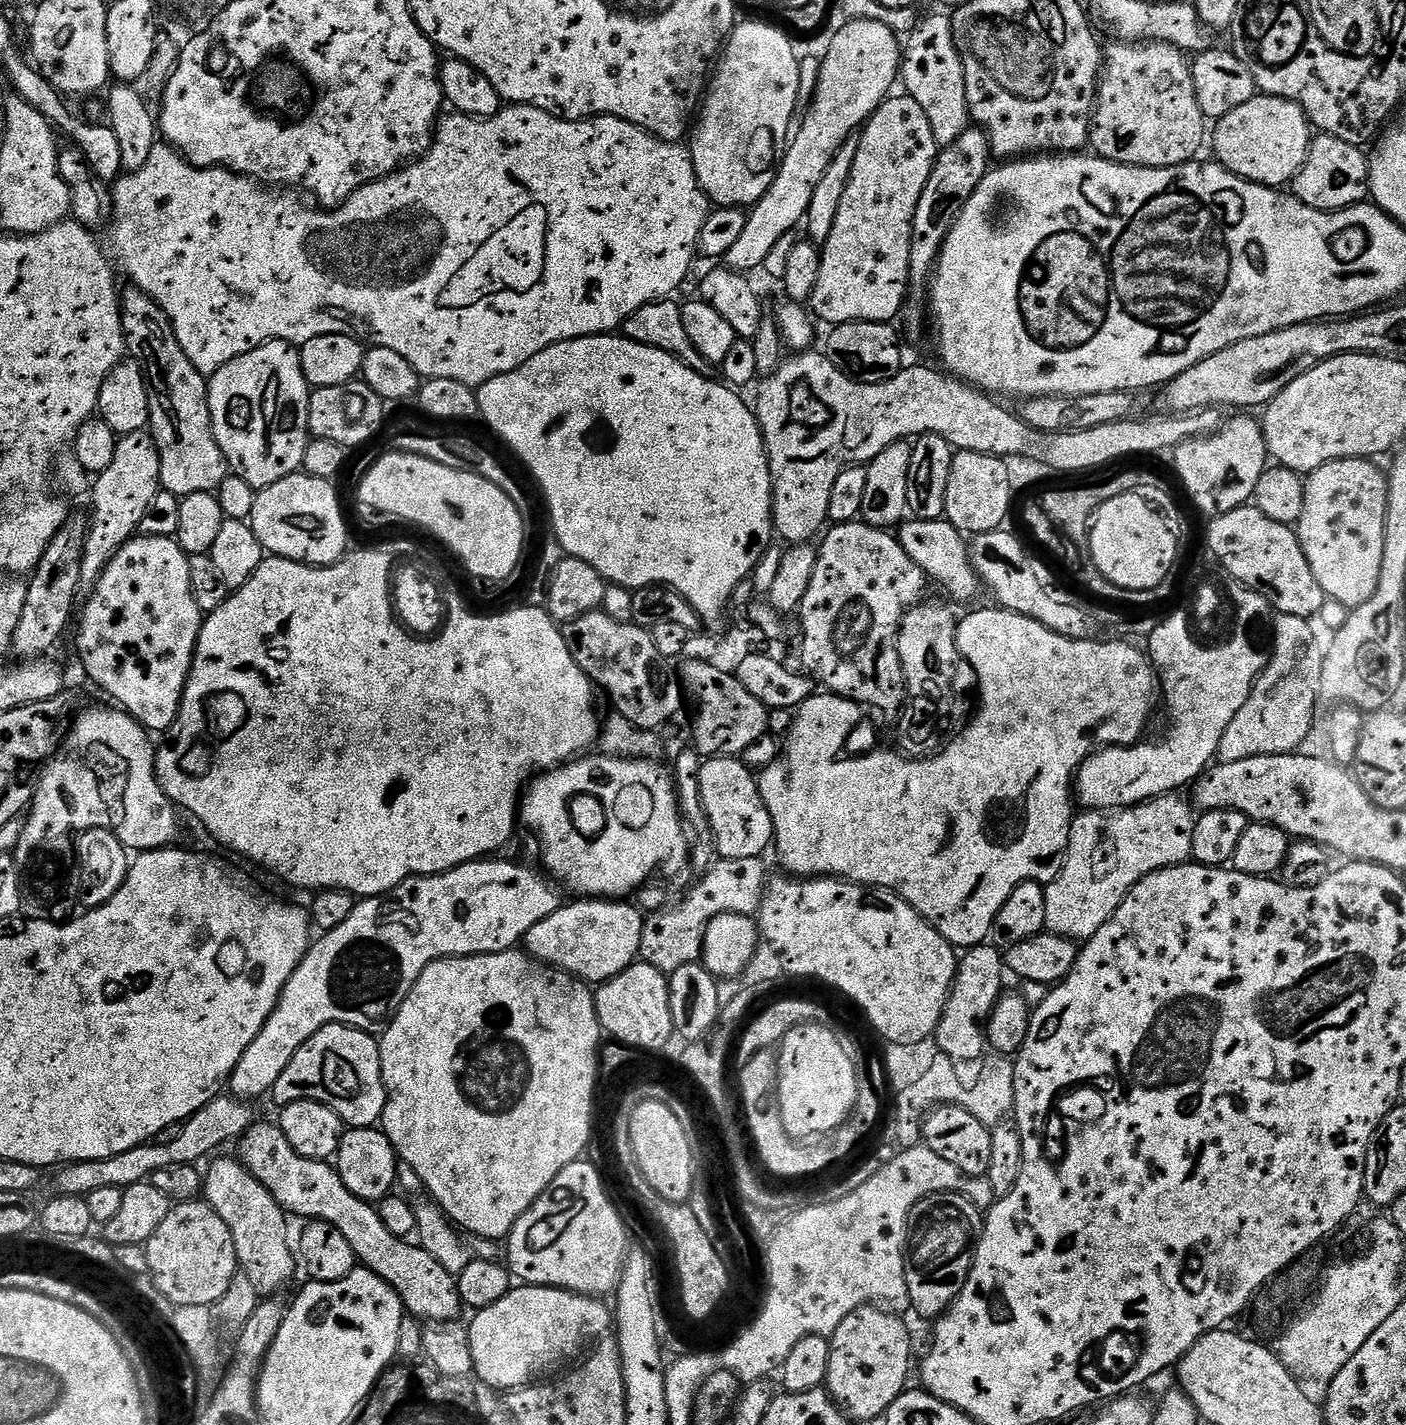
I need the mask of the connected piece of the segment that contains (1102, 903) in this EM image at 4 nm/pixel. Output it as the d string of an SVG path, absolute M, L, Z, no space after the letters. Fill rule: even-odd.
M1183 795L1159 796L1147 800L1145 804L1136 804L1132 808L1122 808L1109 812L1084 810L1073 815L1070 826L1070 842L1064 855L1064 865L1057 876L1046 885L1046 922L1045 929L1059 936L1065 936L1077 942L1089 940L1122 906L1126 894L1142 878L1154 874L1163 868L1172 868L1175 864L1186 864L1192 860L1194 846L1194 826L1197 813L1193 805Z

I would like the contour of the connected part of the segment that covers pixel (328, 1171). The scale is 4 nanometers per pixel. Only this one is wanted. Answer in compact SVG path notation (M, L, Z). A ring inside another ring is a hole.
M272 1122L272 1124L253 1123L252 1127L240 1137L238 1147L240 1147L240 1153L238 1153L240 1163L246 1165L250 1174L254 1174L254 1178L258 1178L258 1182L262 1182L262 1186L266 1186L266 1190L270 1190L270 1194L279 1202L285 1213L291 1214L293 1217L295 1217L294 1215L305 1216L303 1219L308 1222L321 1220L334 1226L334 1230L339 1230L345 1236L346 1242L350 1242L350 1250L354 1250L357 1261L374 1274L378 1274L378 1278L385 1280L398 1294L405 1309L413 1317L420 1322L433 1320L433 1325L436 1326L444 1326L457 1319L456 1315L462 1312L462 1305L456 1277L446 1270L442 1270L442 1265L435 1258L430 1258L430 1254L426 1254L426 1250L421 1248L419 1243L403 1236L390 1234L390 1230L386 1230L386 1226L382 1226L379 1211L369 1201L350 1194L350 1190L346 1190L346 1182L342 1182L342 1178L329 1161L306 1158L302 1154L298 1154L298 1150L294 1150L294 1146L290 1146L286 1134L276 1122Z

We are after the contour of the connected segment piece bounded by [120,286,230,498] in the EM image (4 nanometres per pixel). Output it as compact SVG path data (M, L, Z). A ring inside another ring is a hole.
M129 286L128 289L123 289L120 296L120 317L122 318L122 326L124 327L124 346L127 355L131 359L135 360L144 370L145 377L148 381L148 418L150 421L150 431L153 438L156 439L156 445L158 446L158 454L160 455L160 486L163 491L174 494L181 498L189 496L190 494L202 494L203 492L215 493L216 487L224 480L224 475L229 475L230 469L228 463L224 461L224 455L222 450L218 446L218 442L214 438L214 430L212 429L212 423L210 422L210 406L208 405L208 380L196 369L194 362L190 362L190 358L186 358L186 354L182 350L182 346L178 342L178 338L174 334L172 329L172 323L168 315L162 311L156 305L154 300L151 300L141 288L135 286Z

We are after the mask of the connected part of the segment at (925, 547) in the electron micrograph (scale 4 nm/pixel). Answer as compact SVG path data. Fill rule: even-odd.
M908 518L899 525L898 539L900 545L914 558L914 562L931 581L941 584L956 600L972 600L976 591L981 591L979 576L972 568L970 544L949 520L918 520Z

